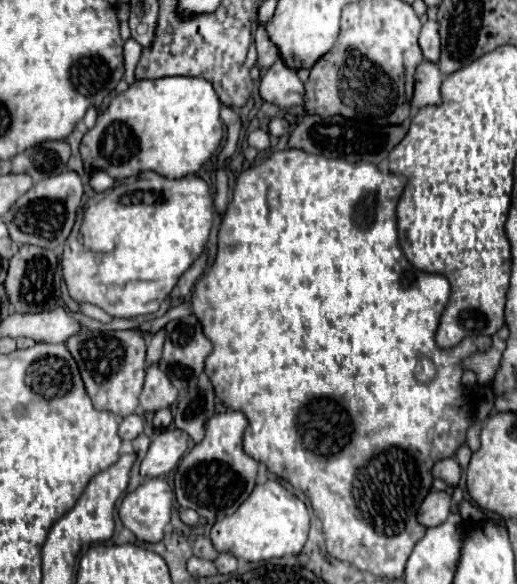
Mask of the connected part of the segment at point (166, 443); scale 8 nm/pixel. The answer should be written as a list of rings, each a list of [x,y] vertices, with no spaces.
[[[173,428],[163,430],[149,446],[147,456],[141,462],[141,476],[143,478],[157,478],[169,474],[181,460],[187,450],[189,436],[185,432]]]

